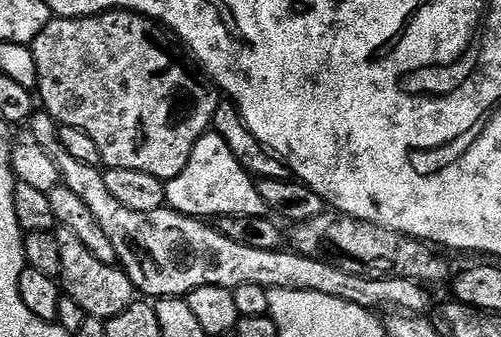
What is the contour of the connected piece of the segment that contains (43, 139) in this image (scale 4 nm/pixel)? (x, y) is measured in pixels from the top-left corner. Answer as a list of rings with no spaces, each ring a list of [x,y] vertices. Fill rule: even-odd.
[[[37,110],[32,113],[31,143],[38,145],[58,166],[63,187],[74,190],[79,200],[84,203],[90,214],[98,218],[106,238],[114,245],[119,267],[130,278],[137,293],[145,292],[148,298],[184,298],[188,293],[202,286],[262,286],[266,289],[298,290],[326,294],[326,298],[342,298],[354,306],[369,310],[392,308],[396,314],[424,314],[431,306],[429,289],[414,280],[406,278],[378,278],[367,280],[358,274],[338,270],[333,264],[327,264],[314,258],[306,258],[291,250],[271,252],[254,250],[251,246],[241,246],[230,242],[211,223],[194,216],[184,216],[165,206],[150,214],[126,210],[110,190],[106,190],[104,172],[100,168],[85,166],[78,162],[66,150],[60,141],[58,125],[49,112]]]

